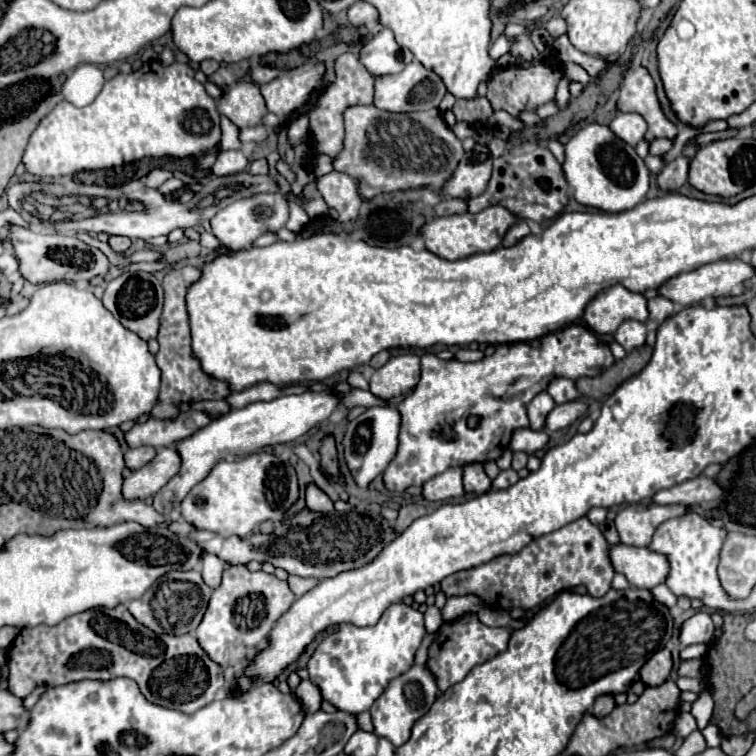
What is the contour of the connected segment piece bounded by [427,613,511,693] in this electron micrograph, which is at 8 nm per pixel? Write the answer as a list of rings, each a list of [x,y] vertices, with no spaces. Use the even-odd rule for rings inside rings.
[[[465,613],[459,619],[453,621],[453,637],[451,637],[451,623],[443,623],[441,629],[437,631],[435,641],[429,647],[429,659],[427,659],[427,669],[433,673],[437,687],[441,693],[445,693],[451,685],[459,683],[465,679],[465,675],[481,663],[491,661],[499,653],[507,649],[507,643],[511,639],[511,631],[507,627],[487,627],[479,621],[477,613]]]

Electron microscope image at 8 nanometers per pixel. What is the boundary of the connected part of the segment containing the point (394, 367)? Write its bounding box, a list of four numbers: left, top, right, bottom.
[371,355,419,399]

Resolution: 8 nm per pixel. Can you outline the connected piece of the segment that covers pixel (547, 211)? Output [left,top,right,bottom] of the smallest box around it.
[467,143,569,223]

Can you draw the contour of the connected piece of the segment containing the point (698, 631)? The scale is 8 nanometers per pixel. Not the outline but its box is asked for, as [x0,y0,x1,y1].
[679,611,715,645]

